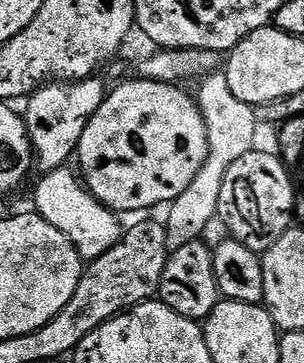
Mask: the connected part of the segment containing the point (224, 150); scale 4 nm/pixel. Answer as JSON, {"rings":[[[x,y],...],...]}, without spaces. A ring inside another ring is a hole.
{"rings":[[[223,71],[208,73],[201,83],[196,100],[202,113],[207,133],[207,159],[184,193],[169,204],[166,218],[166,249],[169,254],[178,252],[183,246],[197,242],[219,214],[218,197],[221,196],[222,181],[234,161],[252,151],[254,143],[253,106],[242,102],[230,90],[229,81]]]}

